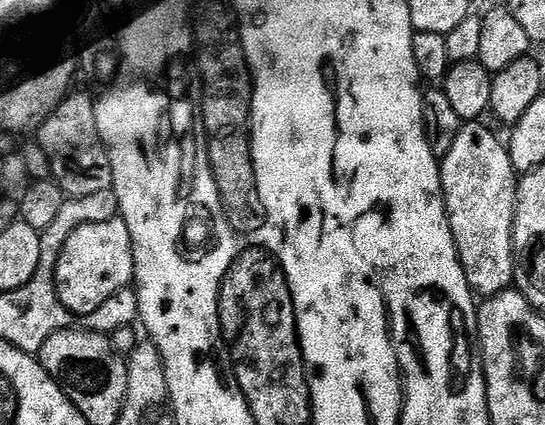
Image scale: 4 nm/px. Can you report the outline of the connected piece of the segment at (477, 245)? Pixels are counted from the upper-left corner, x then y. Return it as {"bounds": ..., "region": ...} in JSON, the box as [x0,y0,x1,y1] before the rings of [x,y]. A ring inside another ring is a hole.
{"bounds":[440,121,518,297],"region":[[[468,121],[461,126],[458,141],[442,157],[440,184],[444,190],[444,204],[448,210],[450,229],[456,246],[456,256],[464,270],[468,286],[480,297],[496,295],[513,286],[516,262],[512,259],[512,226],[516,216],[516,189],[518,172],[510,161],[507,146],[480,121]]]}

